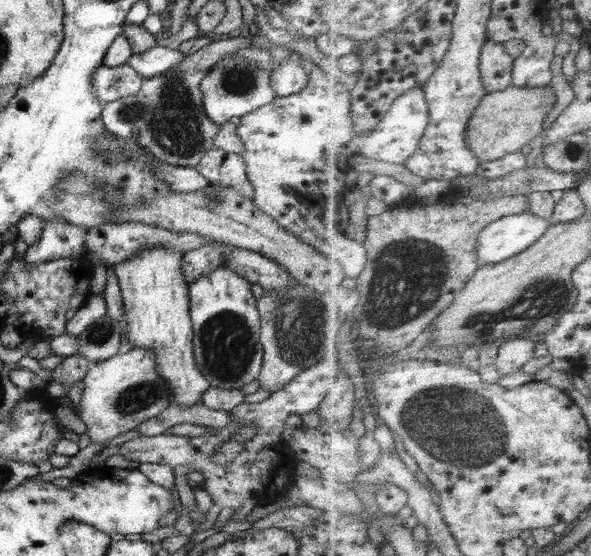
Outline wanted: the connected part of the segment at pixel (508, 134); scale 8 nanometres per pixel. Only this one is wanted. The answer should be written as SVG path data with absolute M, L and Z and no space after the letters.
M550 85L542 87L510 86L508 89L489 93L480 103L468 123L468 142L482 161L504 159L507 154L522 151L544 131L550 110L558 105L558 95Z

